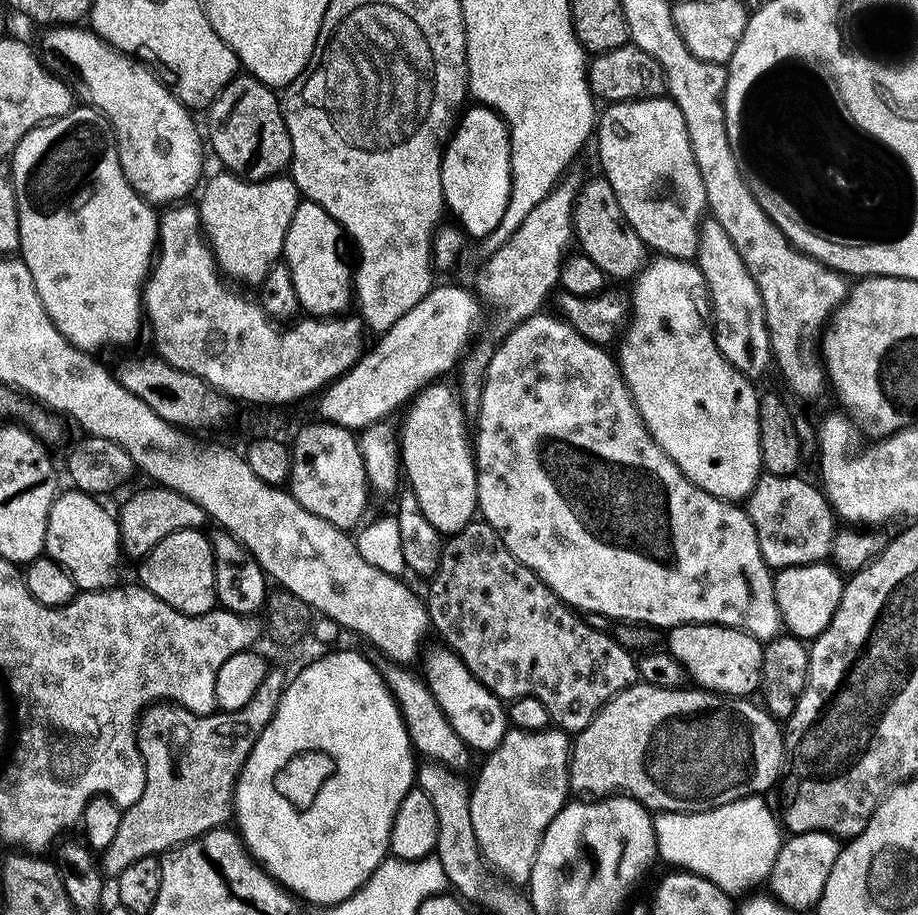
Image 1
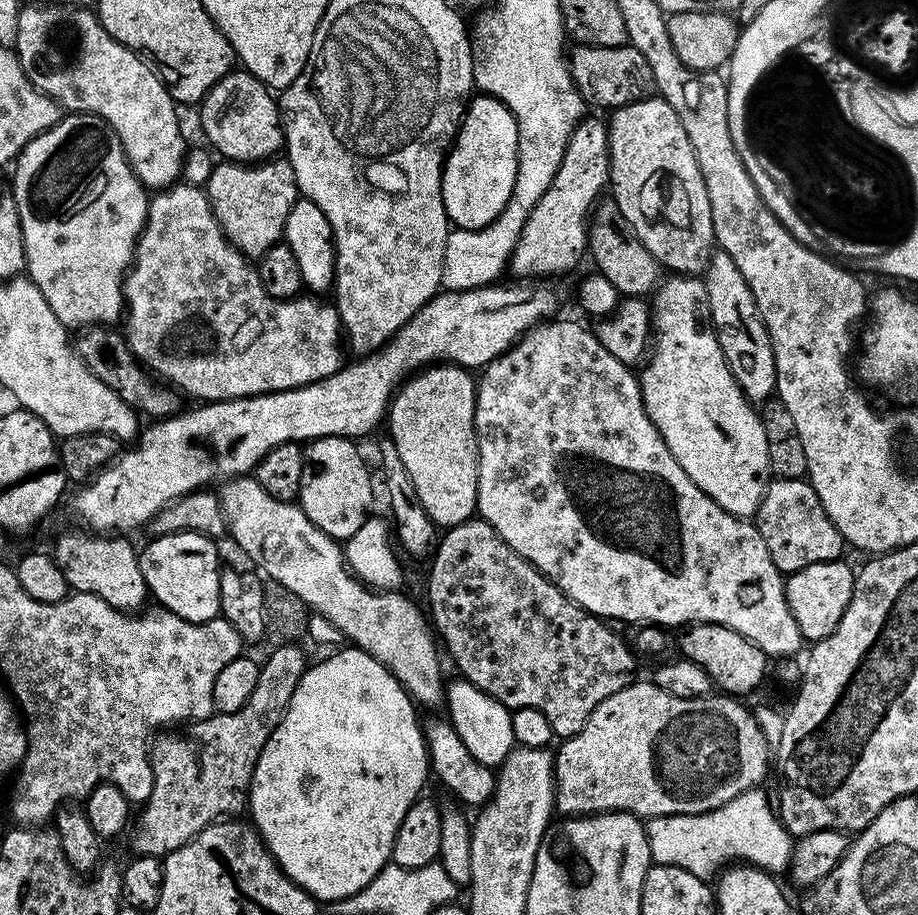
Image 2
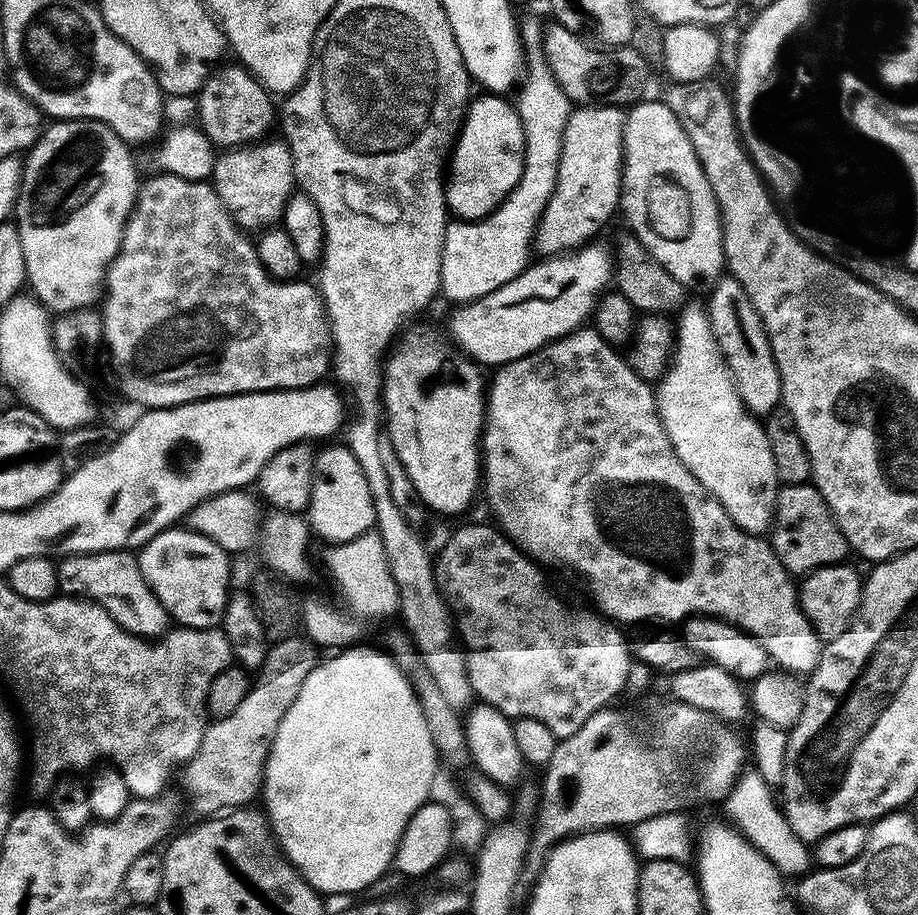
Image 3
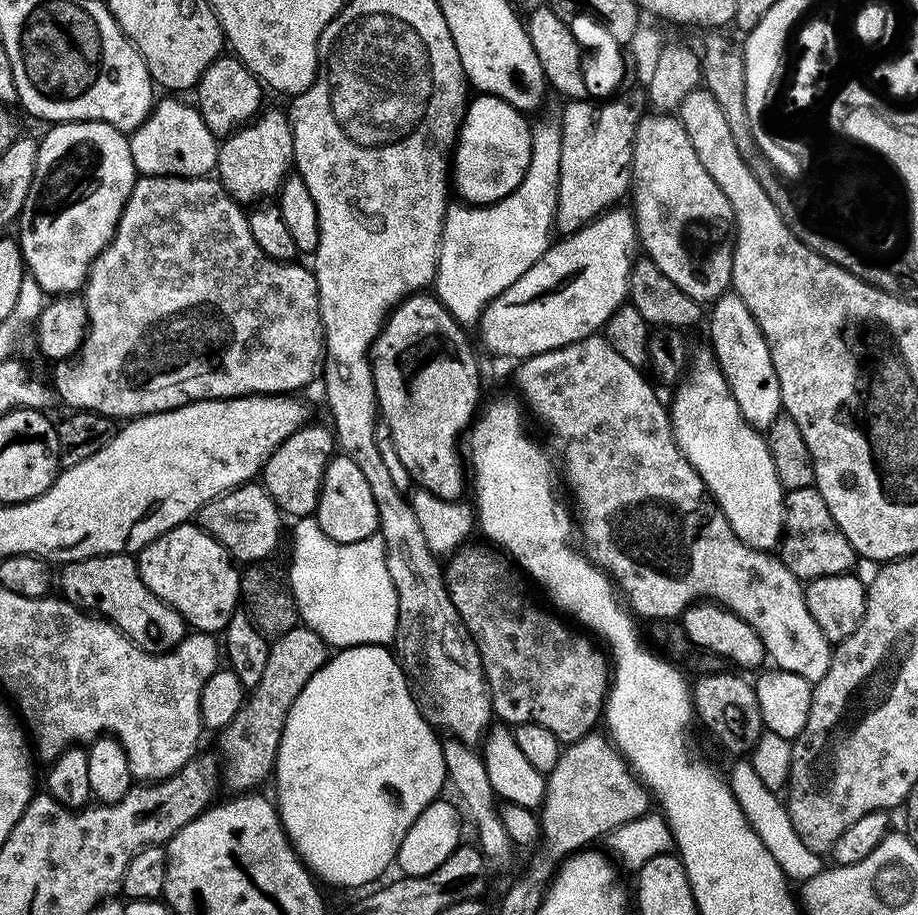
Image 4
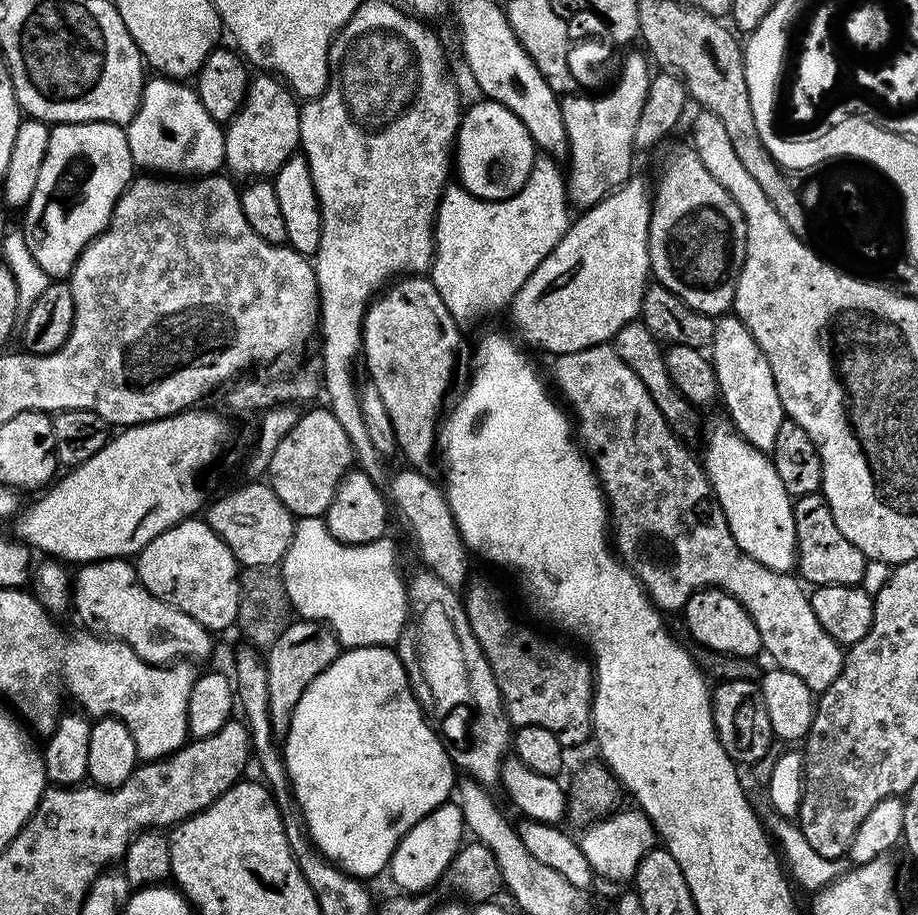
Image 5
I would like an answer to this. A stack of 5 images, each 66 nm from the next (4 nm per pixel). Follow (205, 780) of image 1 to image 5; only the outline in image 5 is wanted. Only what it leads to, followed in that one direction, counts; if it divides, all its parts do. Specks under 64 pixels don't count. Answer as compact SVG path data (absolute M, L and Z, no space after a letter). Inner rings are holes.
M303 618L293 619L286 630L282 630L280 637L266 650L267 687L270 692L270 718L272 727L277 733L287 733L294 710L298 706L298 698L306 694L306 686L330 666L340 655L342 645L336 638L336 633L326 624L318 620Z

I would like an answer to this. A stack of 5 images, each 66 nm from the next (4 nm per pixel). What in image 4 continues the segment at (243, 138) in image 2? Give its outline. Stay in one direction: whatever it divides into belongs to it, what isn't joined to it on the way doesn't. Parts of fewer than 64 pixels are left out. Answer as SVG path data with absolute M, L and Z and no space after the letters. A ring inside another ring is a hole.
M221 54L196 83L194 104L213 135L223 138L256 119L262 108L260 103L264 100L263 91L265 89L261 81L257 80L254 73L235 54Z

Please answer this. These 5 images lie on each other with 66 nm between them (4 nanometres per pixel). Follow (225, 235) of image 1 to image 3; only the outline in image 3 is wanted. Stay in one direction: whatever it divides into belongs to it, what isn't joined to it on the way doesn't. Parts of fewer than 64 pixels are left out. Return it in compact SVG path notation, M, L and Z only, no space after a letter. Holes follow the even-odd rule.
M265 138L224 150L215 157L210 183L226 210L241 229L271 228L283 217L284 208L297 187L292 152L287 140Z

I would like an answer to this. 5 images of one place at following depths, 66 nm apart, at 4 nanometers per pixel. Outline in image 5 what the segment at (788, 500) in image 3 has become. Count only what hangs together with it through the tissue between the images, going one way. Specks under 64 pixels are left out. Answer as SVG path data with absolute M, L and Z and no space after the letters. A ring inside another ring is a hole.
M820 492L795 497L792 505L794 510L794 530L796 531L796 568L798 576L808 586L857 586L864 583L864 571L868 560L838 530L838 522L834 522L834 514Z

